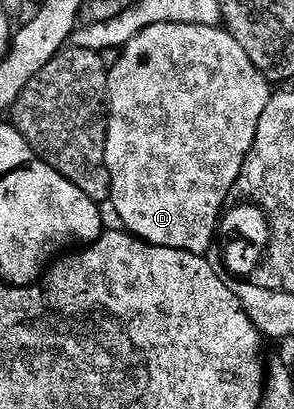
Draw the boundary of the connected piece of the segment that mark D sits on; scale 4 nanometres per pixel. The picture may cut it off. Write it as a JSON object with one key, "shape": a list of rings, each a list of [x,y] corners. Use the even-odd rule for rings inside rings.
{"shape":[[[194,23],[151,25],[143,29],[139,37],[132,39],[117,57],[117,64],[109,67],[106,99],[108,135],[105,142],[105,160],[108,173],[111,174],[110,202],[115,205],[115,211],[119,214],[124,230],[146,243],[154,244],[156,247],[179,249],[196,255],[208,254],[214,246],[213,239],[216,240],[229,193],[231,195],[234,192],[246,157],[250,153],[251,145],[254,144],[259,117],[263,117],[263,109],[267,109],[271,84],[268,79],[262,77],[259,69],[255,69],[255,65],[251,65],[251,57],[243,53],[243,45],[239,45],[239,41],[235,41],[235,37],[231,37],[231,33],[220,26],[208,27]]]}

